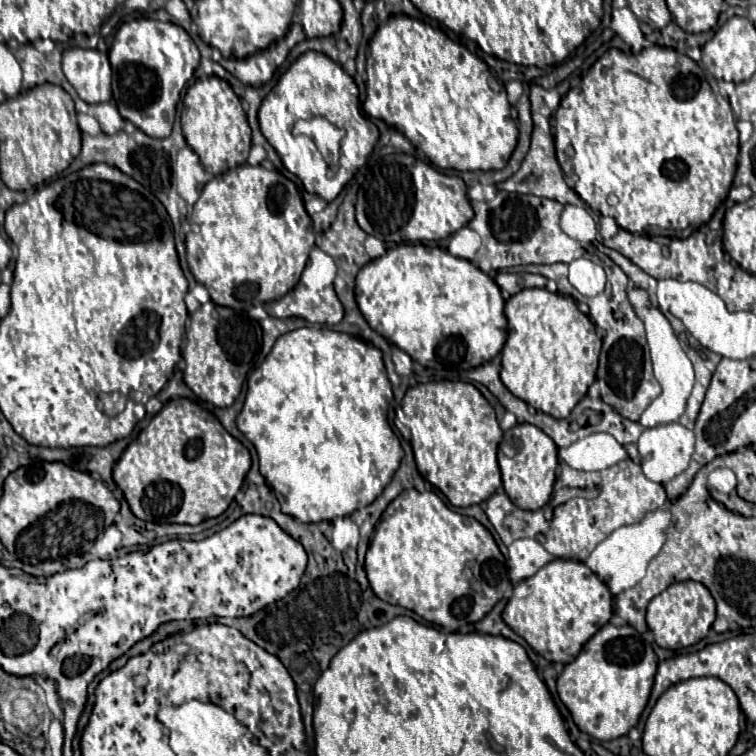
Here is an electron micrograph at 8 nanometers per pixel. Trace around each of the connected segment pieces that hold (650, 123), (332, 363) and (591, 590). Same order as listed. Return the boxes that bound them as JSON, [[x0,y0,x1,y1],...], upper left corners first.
[[553,46,739,238],[237,328,403,522],[503,560,613,664]]

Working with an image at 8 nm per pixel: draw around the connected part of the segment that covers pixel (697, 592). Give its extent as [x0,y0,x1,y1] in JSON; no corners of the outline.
[647,580,715,650]

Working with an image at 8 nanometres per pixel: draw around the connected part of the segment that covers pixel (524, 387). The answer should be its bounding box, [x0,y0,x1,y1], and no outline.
[501,288,601,418]

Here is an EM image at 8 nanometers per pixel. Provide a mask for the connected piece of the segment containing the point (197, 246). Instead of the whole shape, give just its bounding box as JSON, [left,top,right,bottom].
[185,164,315,308]

